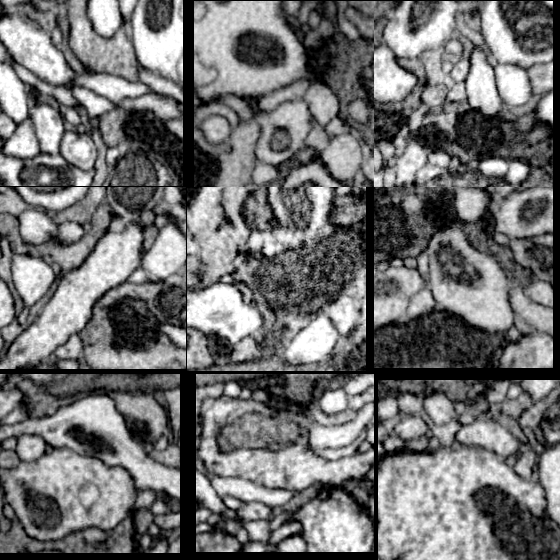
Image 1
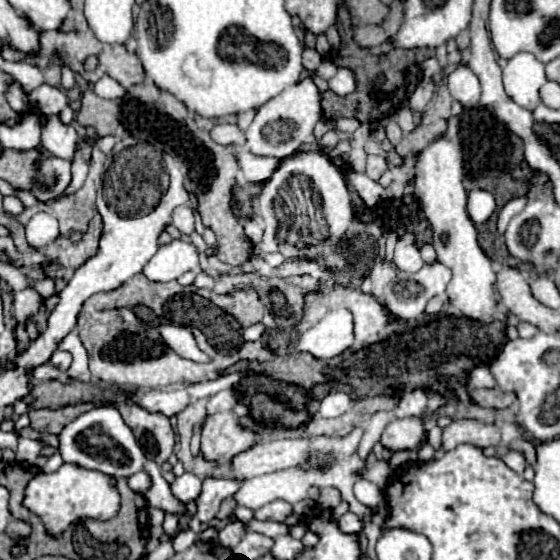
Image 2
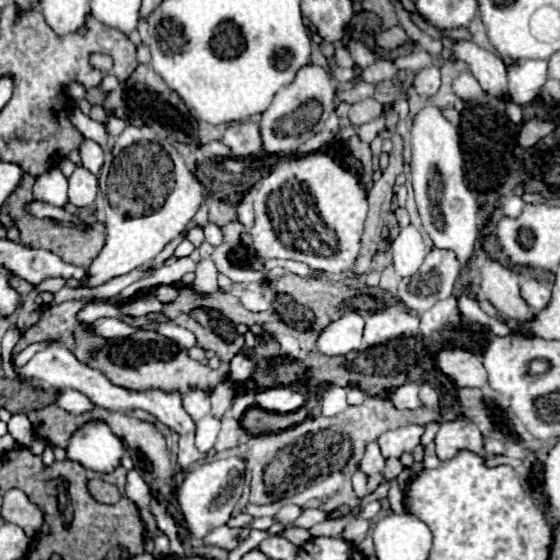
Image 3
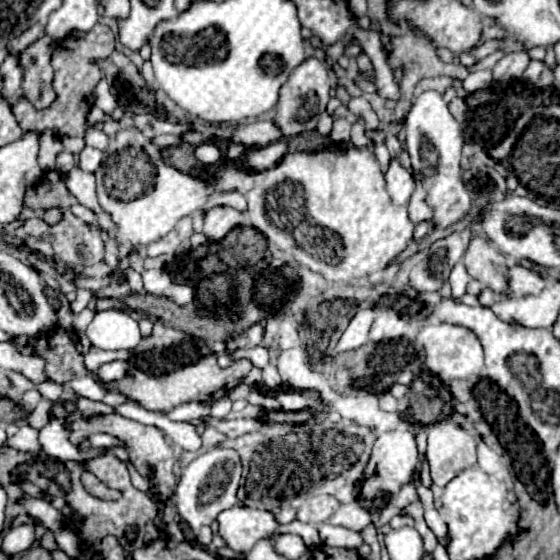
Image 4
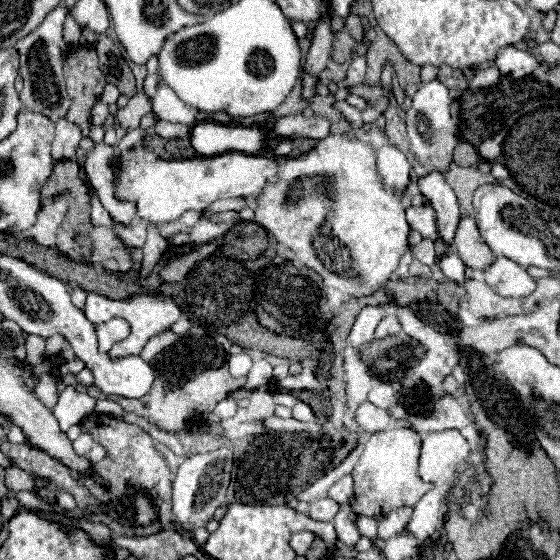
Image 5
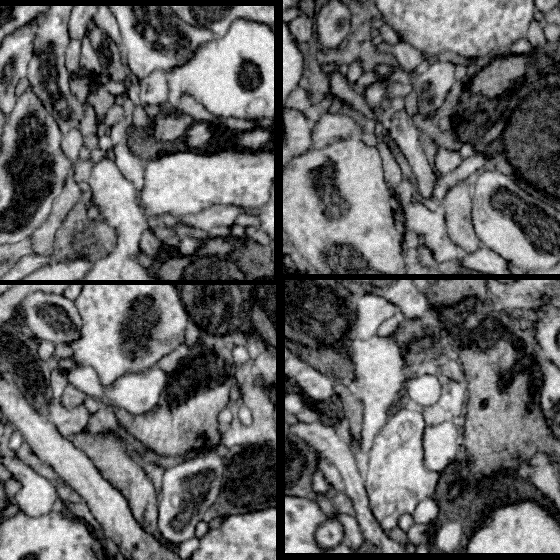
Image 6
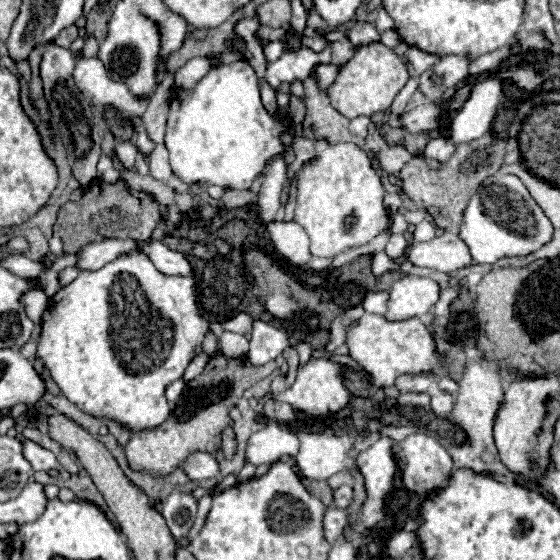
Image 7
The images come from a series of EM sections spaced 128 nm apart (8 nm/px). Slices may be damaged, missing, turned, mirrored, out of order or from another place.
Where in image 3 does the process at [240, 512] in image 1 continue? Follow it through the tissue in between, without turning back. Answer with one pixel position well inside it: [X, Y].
[286, 514]

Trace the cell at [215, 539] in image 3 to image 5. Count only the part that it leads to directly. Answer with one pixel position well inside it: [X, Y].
[253, 541]

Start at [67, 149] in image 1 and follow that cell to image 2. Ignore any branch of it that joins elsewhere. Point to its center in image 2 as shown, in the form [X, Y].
[80, 164]

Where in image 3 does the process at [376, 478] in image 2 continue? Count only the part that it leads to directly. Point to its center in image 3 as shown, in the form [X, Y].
[397, 498]

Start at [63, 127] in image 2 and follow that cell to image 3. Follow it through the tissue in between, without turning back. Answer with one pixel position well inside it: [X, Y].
[92, 155]

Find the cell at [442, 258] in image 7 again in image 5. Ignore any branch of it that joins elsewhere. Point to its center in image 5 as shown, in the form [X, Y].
[508, 279]

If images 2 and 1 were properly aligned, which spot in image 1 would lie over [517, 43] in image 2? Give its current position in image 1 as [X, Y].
[509, 44]

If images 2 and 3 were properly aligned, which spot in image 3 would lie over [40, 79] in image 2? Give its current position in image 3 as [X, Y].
[47, 77]

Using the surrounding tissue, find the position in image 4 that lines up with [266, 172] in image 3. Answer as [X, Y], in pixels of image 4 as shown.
[261, 170]

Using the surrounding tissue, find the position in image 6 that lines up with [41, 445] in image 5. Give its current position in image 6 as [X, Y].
[36, 447]

